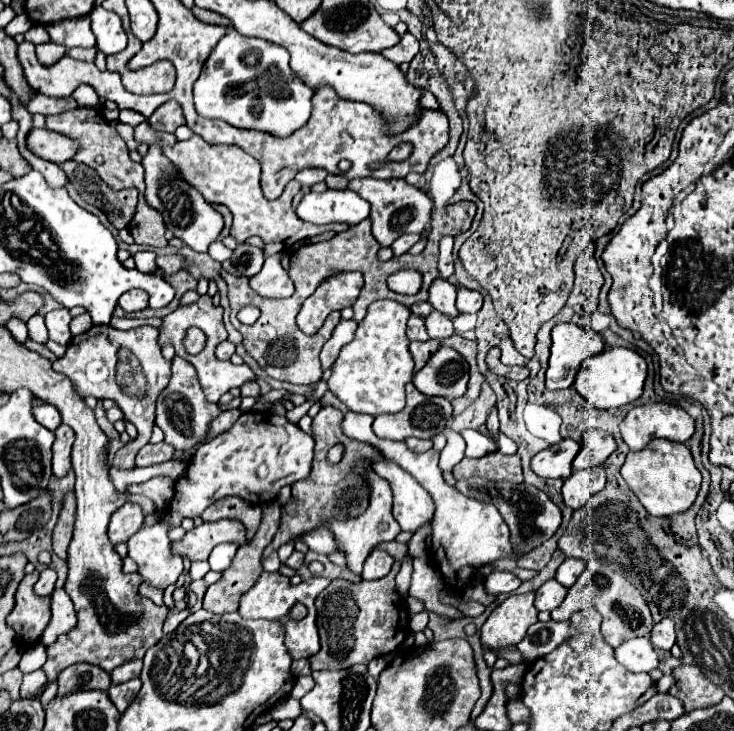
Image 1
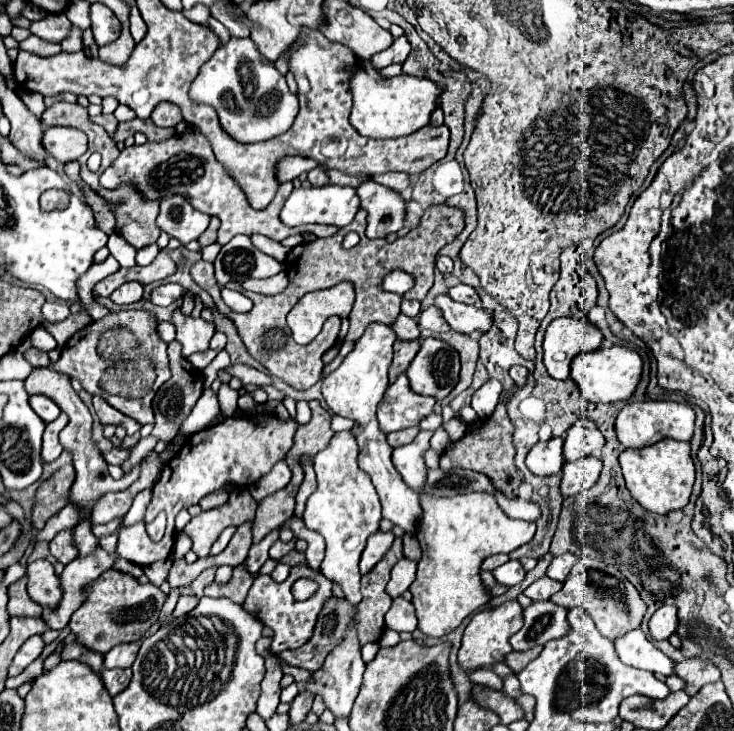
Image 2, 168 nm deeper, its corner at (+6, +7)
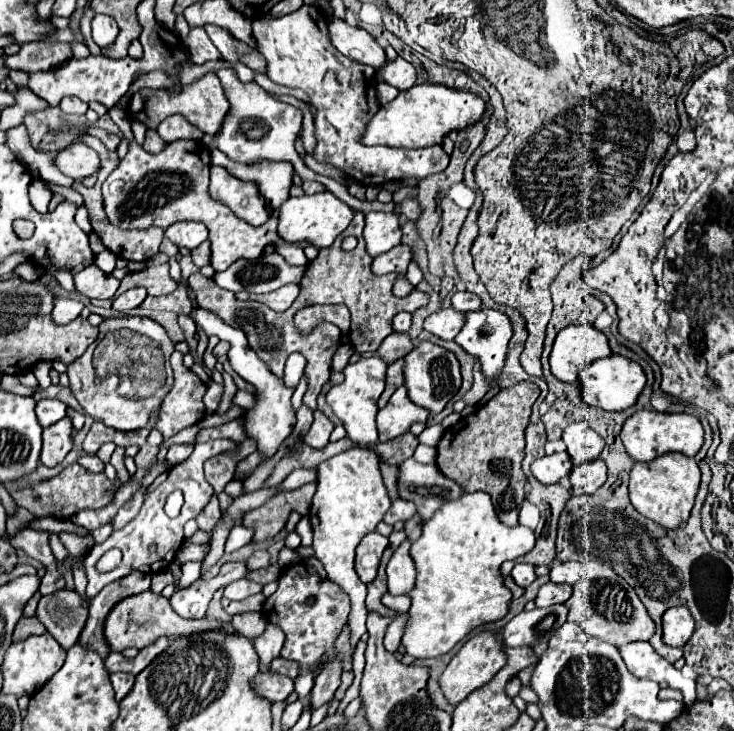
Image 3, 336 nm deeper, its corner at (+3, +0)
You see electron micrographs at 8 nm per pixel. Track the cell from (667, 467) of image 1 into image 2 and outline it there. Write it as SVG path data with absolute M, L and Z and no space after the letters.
M664 438L640 450L624 450L620 454L620 466L626 478L626 488L646 510L654 514L668 514L672 510L682 510L688 504L694 484L694 462L688 442Z

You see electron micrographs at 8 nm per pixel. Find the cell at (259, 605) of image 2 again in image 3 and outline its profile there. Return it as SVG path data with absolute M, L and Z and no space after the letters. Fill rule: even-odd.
M297 563L293 567L283 569L279 577L279 587L277 591L265 599L261 615L265 621L275 623L277 627L283 629L285 633L285 645L281 649L281 657L285 659L295 659L301 665L301 675L295 679L295 691L299 699L309 697L311 687L313 687L313 673L311 667L319 661L319 657L333 647L335 637L339 635L341 627L347 623L349 615L349 597L329 579L321 579L319 575L307 573L303 563ZM313 595L317 601L313 607L305 603L305 599Z

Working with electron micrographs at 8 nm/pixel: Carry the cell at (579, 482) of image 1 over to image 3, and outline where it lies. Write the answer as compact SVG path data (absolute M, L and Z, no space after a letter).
M595 459L589 463L583 463L575 467L569 475L571 481L571 493L573 495L587 495L595 493L607 479L607 467L603 459Z

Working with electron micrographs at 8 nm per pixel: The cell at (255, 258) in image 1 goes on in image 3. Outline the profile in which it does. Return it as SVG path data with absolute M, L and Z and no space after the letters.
M279 253L261 255L255 261L237 259L225 271L215 273L215 283L227 291L269 293L285 283L299 283L305 267L291 267Z

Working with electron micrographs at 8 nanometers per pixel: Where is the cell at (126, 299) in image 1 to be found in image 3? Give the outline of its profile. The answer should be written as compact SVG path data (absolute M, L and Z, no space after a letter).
M129 289L129 291L121 293L121 295L113 301L113 309L119 311L119 313L131 311L131 309L139 307L139 305L145 301L145 297L147 297L145 289Z

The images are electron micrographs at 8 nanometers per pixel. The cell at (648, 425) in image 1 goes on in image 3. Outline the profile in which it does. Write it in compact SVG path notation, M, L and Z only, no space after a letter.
M635 411L621 429L621 441L633 461L651 461L667 451L679 451L693 457L703 445L701 421L687 413L659 413L659 411Z

